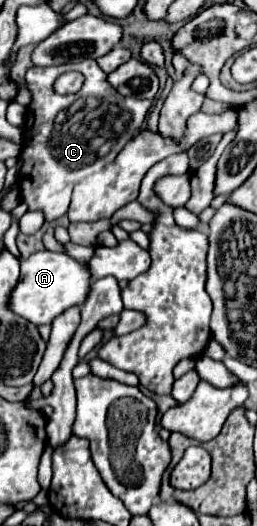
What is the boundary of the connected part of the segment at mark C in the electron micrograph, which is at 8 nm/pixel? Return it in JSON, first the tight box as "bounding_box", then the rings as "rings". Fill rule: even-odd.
{"bounding_box":[18,58,152,222],"rings":[[[92,58],[62,66],[34,66],[26,72],[26,84],[30,86],[34,98],[26,114],[24,144],[20,154],[24,158],[24,166],[18,174],[18,186],[28,208],[42,210],[46,220],[54,222],[68,212],[76,182],[102,170],[138,134],[152,102],[118,94],[118,90],[108,84],[106,72]],[[68,70],[82,72],[86,82],[80,92],[72,96],[58,96],[54,94],[52,84]]]}

